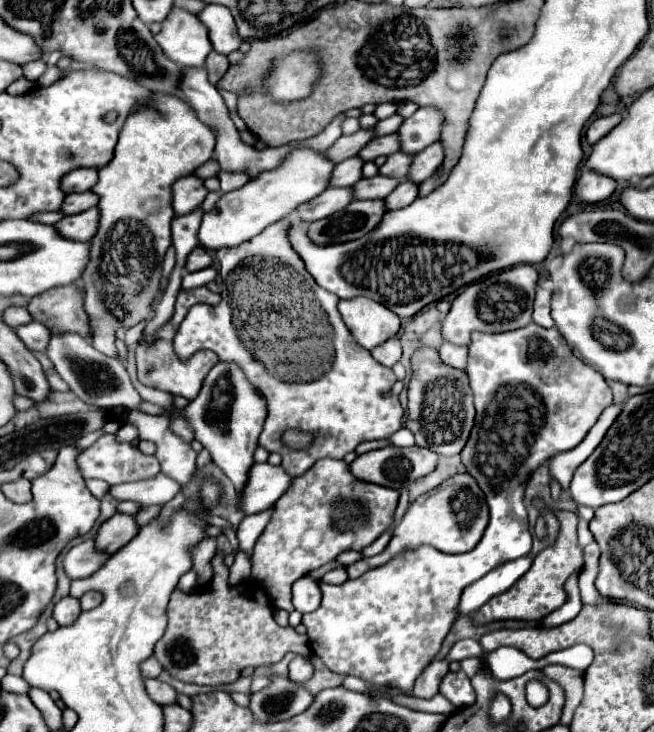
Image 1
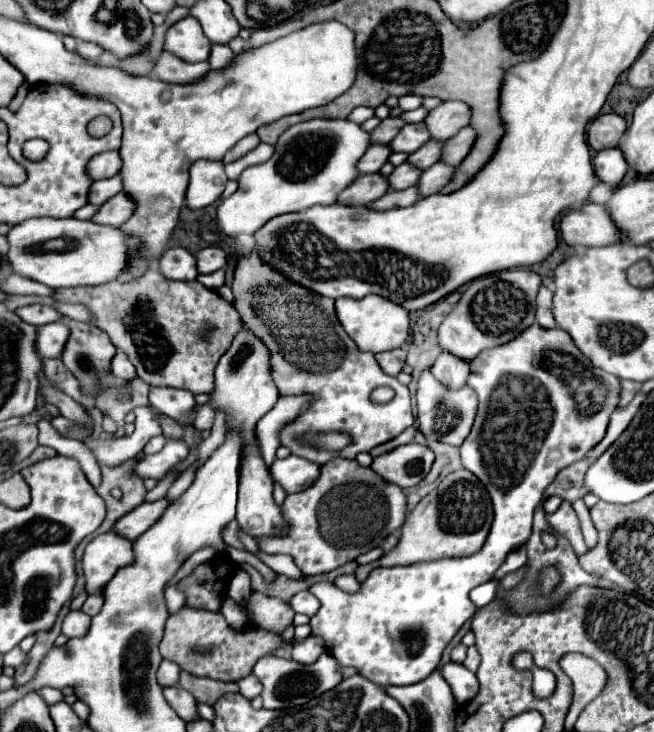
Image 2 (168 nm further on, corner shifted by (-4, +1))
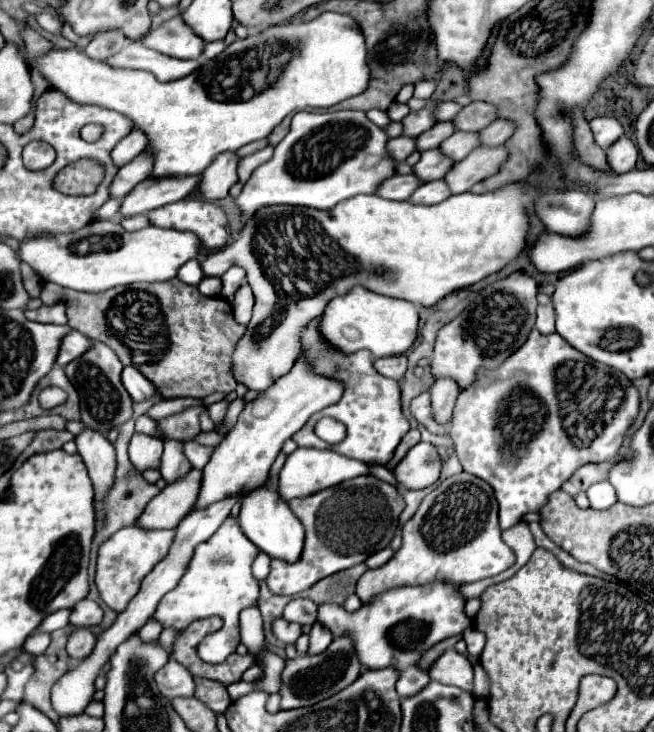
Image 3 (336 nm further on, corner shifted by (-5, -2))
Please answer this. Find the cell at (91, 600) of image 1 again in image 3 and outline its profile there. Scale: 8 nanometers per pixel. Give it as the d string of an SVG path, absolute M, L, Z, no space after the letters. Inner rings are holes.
M82 600L72 608L72 616L70 616L70 624L80 628L80 626L98 626L102 622L102 608L92 602L92 600Z

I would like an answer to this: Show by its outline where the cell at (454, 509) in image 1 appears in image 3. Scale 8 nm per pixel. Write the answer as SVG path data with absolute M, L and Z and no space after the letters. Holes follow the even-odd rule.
M460 472L446 478L422 500L418 512L402 528L400 550L384 566L366 570L356 584L356 592L362 602L370 602L376 594L394 586L426 584L436 578L468 584L496 576L512 564L514 552L500 538L498 504L492 488L484 480Z

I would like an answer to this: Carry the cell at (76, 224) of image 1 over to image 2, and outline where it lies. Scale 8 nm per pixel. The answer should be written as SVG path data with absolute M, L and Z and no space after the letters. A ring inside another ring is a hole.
M119 193L115 197L111 197L107 203L101 205L99 213L93 217L93 221L101 223L101 225L117 225L121 227L137 209L137 203L127 195L127 193Z

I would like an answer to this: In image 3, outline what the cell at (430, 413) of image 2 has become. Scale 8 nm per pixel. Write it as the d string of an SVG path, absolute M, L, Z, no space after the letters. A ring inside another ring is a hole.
M422 392L420 396L416 396L410 404L410 410L412 410L412 416L418 420L418 424L426 426L432 434L448 434L448 424L438 424L434 420L434 414L432 414L432 408L430 408L430 394L428 392Z

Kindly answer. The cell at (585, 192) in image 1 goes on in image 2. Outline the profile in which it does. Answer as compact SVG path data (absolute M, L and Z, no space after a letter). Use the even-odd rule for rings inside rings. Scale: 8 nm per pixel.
M613 147L613 149L605 149L605 151L599 151L595 161L595 173L597 177L603 181L603 183L609 183L609 185L619 185L623 175L627 173L627 161L625 161L625 155L619 147Z

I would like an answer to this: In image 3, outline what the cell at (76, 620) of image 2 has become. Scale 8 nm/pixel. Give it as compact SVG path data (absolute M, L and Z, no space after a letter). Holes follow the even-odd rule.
M76 628L76 632L70 634L66 650L72 658L84 660L94 650L94 644L96 644L96 636L88 628Z

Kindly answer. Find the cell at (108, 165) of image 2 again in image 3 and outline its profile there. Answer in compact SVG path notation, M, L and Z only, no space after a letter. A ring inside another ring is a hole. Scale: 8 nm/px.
M134 130L134 132L130 132L130 136L124 136L118 144L116 144L116 148L114 148L114 152L112 152L112 160L114 160L114 166L124 166L124 164L128 164L130 160L134 160L144 148L146 148L146 136L142 134L142 132L138 132L138 130Z

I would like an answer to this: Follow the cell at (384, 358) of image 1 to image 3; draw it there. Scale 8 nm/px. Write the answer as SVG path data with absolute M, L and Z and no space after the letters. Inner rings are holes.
M398 354L398 356L386 356L386 358L376 358L374 360L376 370L392 380L402 380L404 372L406 372L406 354Z

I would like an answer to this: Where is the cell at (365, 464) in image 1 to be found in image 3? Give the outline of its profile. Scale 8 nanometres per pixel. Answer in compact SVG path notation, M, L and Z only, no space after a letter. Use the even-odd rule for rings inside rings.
M420 442L408 450L408 454L392 472L398 480L398 488L422 490L438 480L440 468L442 468L442 458L438 456L436 448L432 444Z

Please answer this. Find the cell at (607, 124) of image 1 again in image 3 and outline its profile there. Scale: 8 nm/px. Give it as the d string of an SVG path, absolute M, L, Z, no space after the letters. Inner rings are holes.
M594 118L590 122L590 128L594 132L594 140L600 148L610 148L620 136L624 136L624 128L616 118Z

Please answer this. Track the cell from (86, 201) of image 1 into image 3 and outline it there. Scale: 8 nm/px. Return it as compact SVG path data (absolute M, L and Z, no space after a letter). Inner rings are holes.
M142 152L138 158L134 158L132 162L128 162L118 170L118 174L110 184L110 198L124 198L138 182L150 176L150 170L152 170L150 154Z

